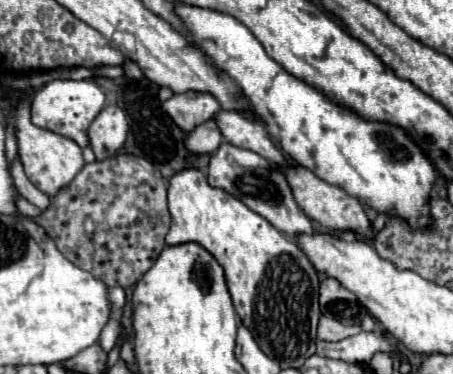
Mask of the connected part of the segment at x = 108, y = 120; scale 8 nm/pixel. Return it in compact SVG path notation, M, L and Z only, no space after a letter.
M104 106L100 114L92 120L88 128L88 136L96 160L114 156L124 146L128 136L126 114L118 106Z

